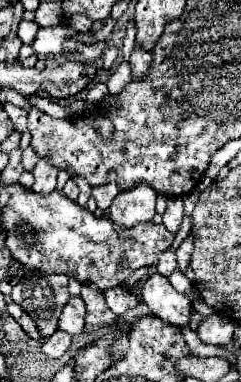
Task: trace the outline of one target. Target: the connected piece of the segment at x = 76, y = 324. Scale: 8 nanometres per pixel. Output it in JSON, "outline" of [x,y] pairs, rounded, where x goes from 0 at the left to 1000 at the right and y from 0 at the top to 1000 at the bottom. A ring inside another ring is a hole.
{"outline":[[[290,777],[274,804],[257,809],[257,825],[241,835],[241,861],[274,866],[282,877],[324,877],[349,861],[349,819],[357,804],[332,777]]]}

